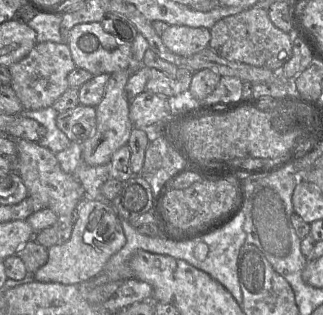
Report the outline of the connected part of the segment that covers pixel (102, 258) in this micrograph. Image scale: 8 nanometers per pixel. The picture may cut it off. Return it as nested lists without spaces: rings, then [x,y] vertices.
[[[86,197],[81,200],[75,210],[71,237],[66,242],[48,248],[48,261],[33,274],[34,280],[77,284],[101,274],[109,259],[126,243],[120,216],[113,208]]]

